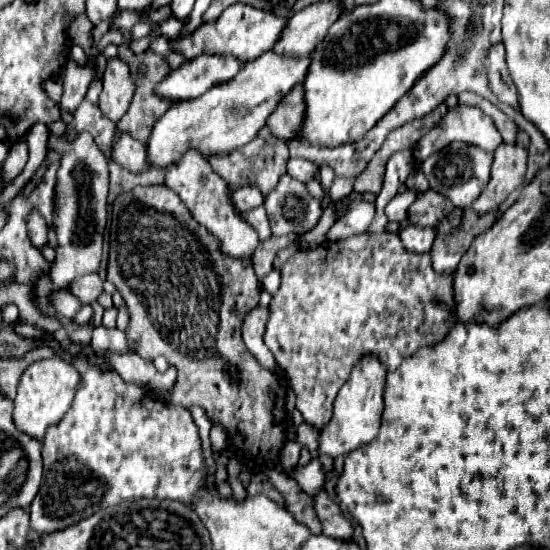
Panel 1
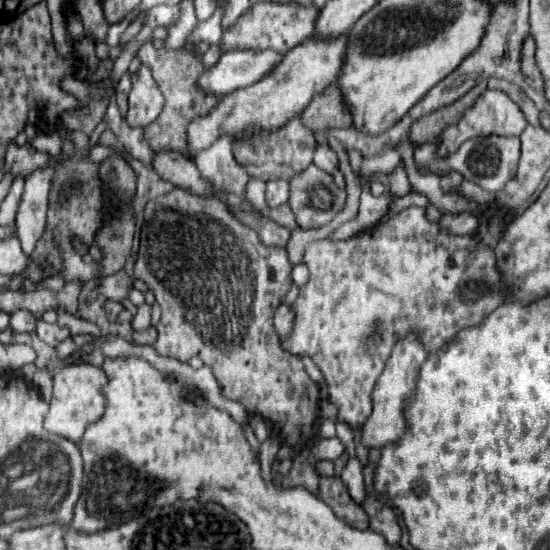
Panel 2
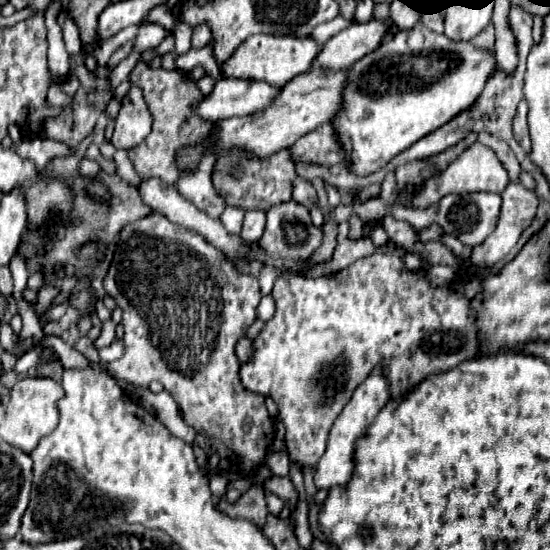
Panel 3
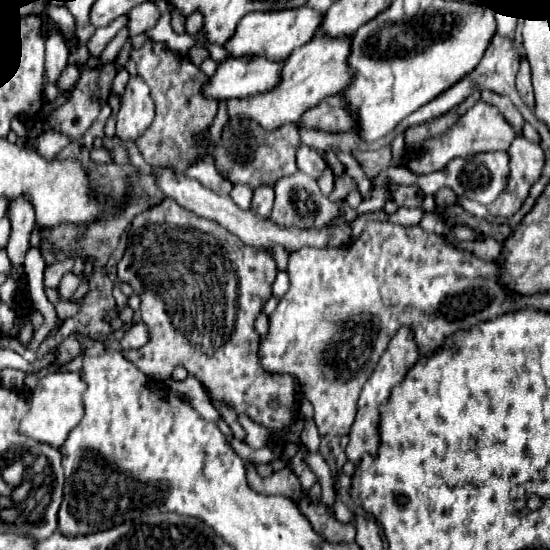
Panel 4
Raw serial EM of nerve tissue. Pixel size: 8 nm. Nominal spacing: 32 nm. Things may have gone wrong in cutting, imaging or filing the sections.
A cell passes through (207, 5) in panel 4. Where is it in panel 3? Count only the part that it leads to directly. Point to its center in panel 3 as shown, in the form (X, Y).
(280, 0)

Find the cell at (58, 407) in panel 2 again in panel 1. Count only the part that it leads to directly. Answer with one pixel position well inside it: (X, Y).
(46, 390)

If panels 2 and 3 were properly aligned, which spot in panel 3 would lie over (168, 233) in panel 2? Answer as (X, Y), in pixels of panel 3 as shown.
(143, 253)

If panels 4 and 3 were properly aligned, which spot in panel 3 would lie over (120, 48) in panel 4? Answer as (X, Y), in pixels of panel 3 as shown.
(121, 60)

